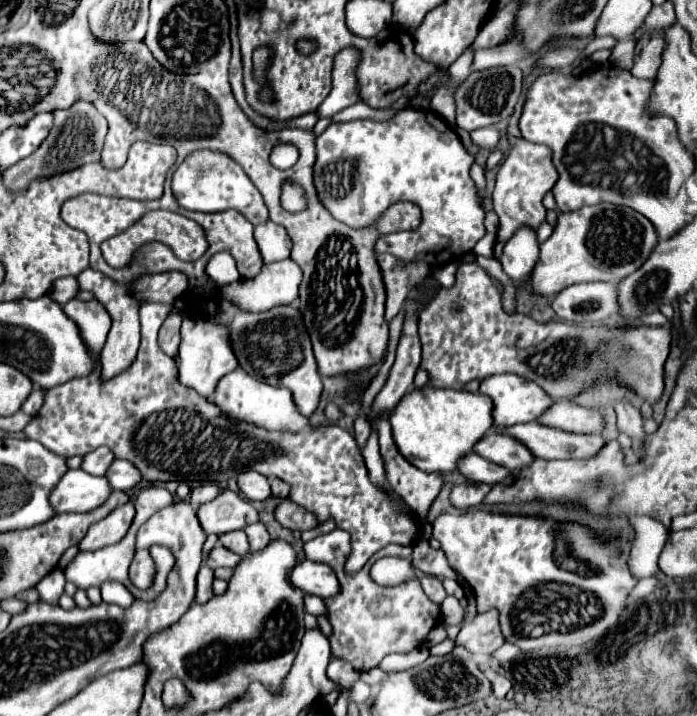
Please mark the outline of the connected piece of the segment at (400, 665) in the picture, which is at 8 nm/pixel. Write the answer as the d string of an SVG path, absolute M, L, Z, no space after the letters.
M428 646L416 648L410 654L390 654L380 662L380 668L386 672L398 672L398 670L406 670L406 668L414 668L418 664L422 664L428 658Z

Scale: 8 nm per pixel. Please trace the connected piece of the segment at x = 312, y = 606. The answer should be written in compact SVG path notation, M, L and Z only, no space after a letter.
M306 594L304 602L306 602L306 610L308 610L308 614L312 614L312 616L320 616L320 614L324 614L324 616L326 616L326 602L324 602L322 598L308 596L308 594Z

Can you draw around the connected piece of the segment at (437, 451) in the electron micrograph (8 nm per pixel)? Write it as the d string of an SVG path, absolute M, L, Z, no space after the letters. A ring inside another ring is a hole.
M410 390L390 416L398 450L424 472L448 474L458 470L458 462L474 452L474 444L492 428L492 400L466 390Z

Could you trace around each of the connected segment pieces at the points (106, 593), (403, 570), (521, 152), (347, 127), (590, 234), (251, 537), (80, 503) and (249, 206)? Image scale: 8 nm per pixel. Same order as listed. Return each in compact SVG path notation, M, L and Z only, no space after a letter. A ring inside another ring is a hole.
M114 580L104 582L104 584L100 586L100 590L102 590L102 600L108 602L108 604L116 604L116 606L128 608L128 606L132 606L132 602L134 602L134 596L132 596L122 584L118 584L118 582L114 582Z
M380 558L374 562L370 576L376 584L382 586L394 586L402 584L408 578L414 578L414 568L410 564L410 558Z
M512 138L510 156L504 160L496 174L496 188L492 194L494 210L498 214L498 238L494 246L494 256L500 260L504 244L516 234L518 228L528 226L538 230L542 222L546 222L546 208L542 204L544 196L556 184L556 170L552 164L552 150L548 146L538 146L534 142L526 142L524 138ZM514 158L514 162L512 162Z
M406 106L392 120L354 120L332 124L324 134L316 138L316 166L314 166L314 184L322 196L322 204L332 212L336 220L350 224L352 228L364 228L376 222L376 216L382 214L390 204L408 200L420 206L422 224L414 232L394 232L380 236L376 242L376 252L388 252L400 258L402 262L426 260L434 264L446 264L448 260L458 260L466 252L472 252L474 244L484 230L484 210L476 194L474 180L470 178L470 166L474 158L464 150L458 134L446 124L446 120L422 108Z
M604 202L566 212L558 216L554 234L540 244L540 260L526 286L532 286L536 294L548 296L578 282L618 282L636 272L656 244L658 234L654 224L632 208Z
M258 522L258 524L250 524L250 528L246 528L246 534L248 534L248 542L250 542L252 552L262 550L262 548L270 542L268 530L266 530L266 526L264 526L262 522Z
M68 470L54 488L50 502L60 512L90 512L102 506L112 494L106 476L92 476L82 470Z
M194 150L192 154L188 154L172 176L172 194L186 210L220 212L234 208L242 212L254 226L264 224L268 220L268 208L262 200L262 194L256 190L244 170L224 152Z

